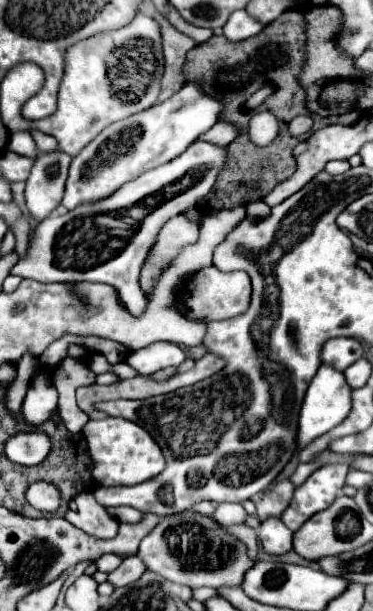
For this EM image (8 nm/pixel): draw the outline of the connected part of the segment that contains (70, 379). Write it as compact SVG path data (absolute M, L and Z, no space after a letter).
M67 357L61 364L61 370L54 372L54 384L56 384L59 393L58 409L60 418L62 418L62 424L68 428L68 432L72 432L72 434L81 432L84 424L88 422L88 416L84 416L82 412L76 414L76 410L80 410L76 406L76 388L94 384L94 378L96 378L96 374L90 370L83 359L78 357Z

